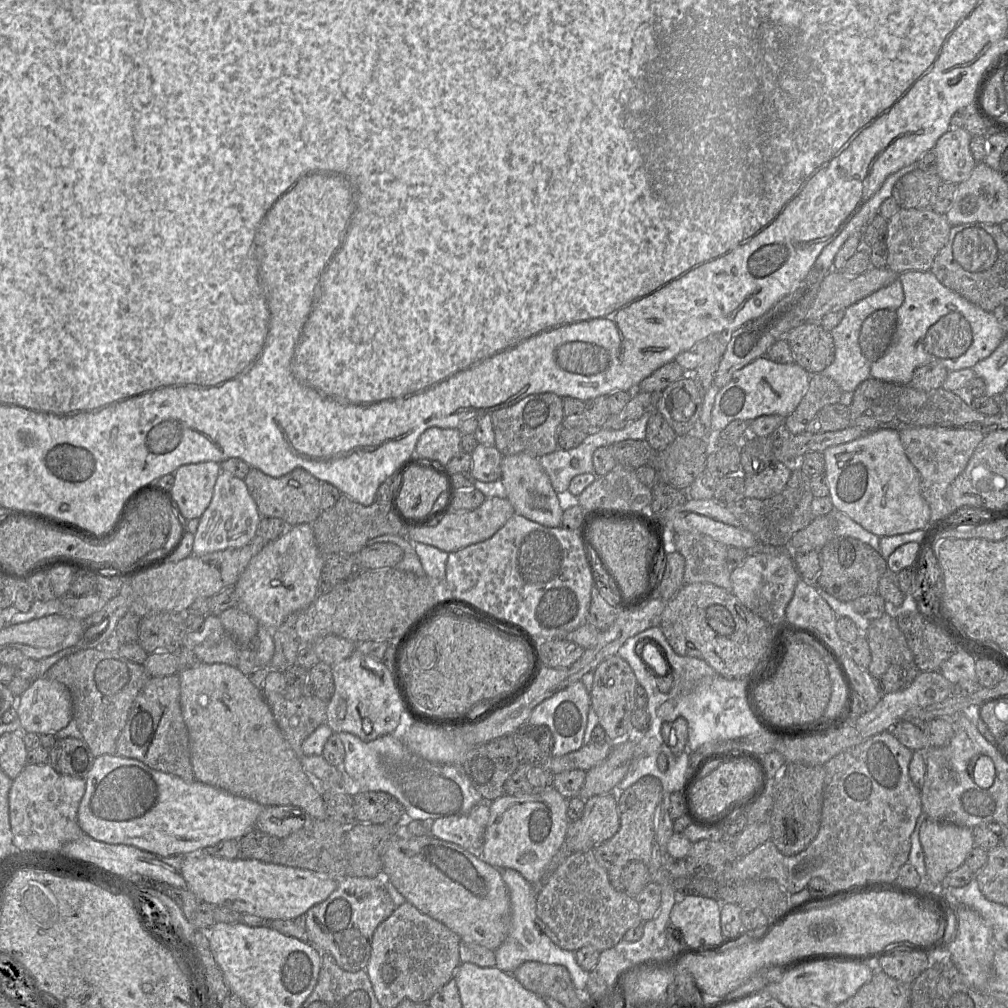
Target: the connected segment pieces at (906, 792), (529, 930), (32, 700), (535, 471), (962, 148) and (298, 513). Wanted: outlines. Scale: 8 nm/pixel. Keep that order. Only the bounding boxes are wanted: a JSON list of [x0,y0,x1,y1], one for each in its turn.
[[714,731,922,894],[495,869,589,991],[16,678,73,735],[500,453,567,526],[934,128,976,184],[244,468,322,526]]

